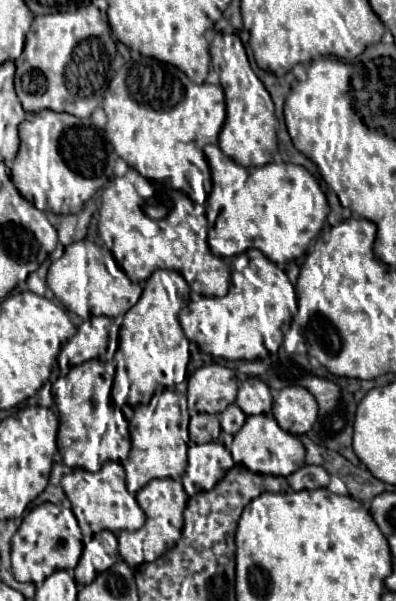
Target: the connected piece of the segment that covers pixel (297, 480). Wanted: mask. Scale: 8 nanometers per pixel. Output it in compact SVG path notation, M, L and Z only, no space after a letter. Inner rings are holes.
M301 466L297 472L287 476L289 486L293 490L315 490L315 488L325 488L329 484L329 474L321 466Z

